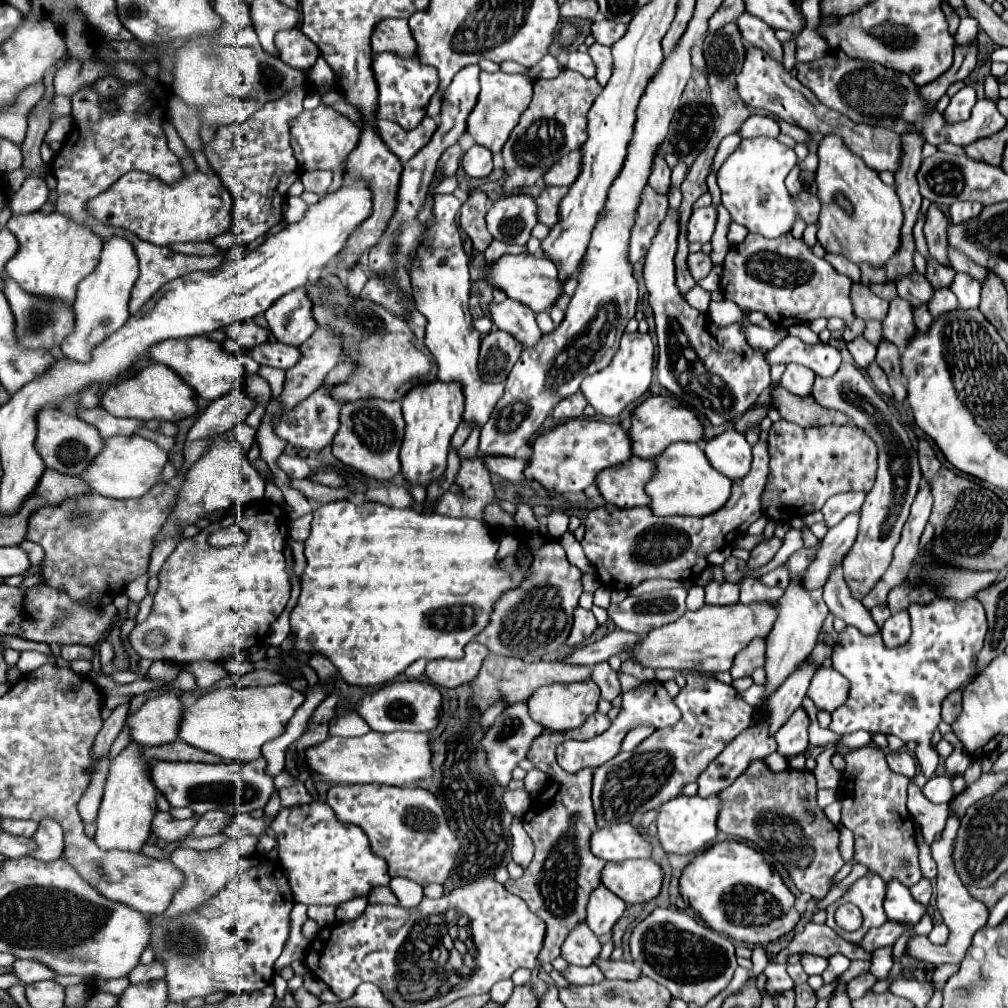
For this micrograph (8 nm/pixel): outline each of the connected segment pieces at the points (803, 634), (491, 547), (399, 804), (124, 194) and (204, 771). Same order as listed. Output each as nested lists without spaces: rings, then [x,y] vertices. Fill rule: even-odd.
[[[803,573],[790,575],[790,583],[784,591],[784,599],[778,601],[778,619],[766,639],[768,641],[766,665],[764,665],[766,683],[764,683],[762,701],[766,701],[766,697],[770,697],[772,691],[776,691],[780,683],[784,683],[802,661],[806,661],[806,657],[812,653],[812,649],[818,643],[818,633],[824,625],[824,619],[828,617],[828,607],[822,601],[823,588],[812,589],[812,591],[804,589],[802,579]]]
[[[332,501],[322,505],[320,509],[314,511],[312,519],[312,533],[306,539],[306,569],[302,575],[302,593],[298,597],[296,607],[290,613],[290,625],[292,631],[296,633],[294,645],[296,649],[310,653],[318,651],[326,655],[334,667],[338,669],[340,677],[344,677],[346,683],[350,685],[384,685],[398,677],[408,665],[412,665],[418,659],[458,659],[464,657],[464,647],[488,625],[488,619],[492,615],[492,609],[496,601],[508,591],[516,589],[516,585],[522,585],[530,577],[530,569],[522,569],[518,565],[518,557],[510,555],[502,561],[498,561],[498,535],[482,521],[478,519],[454,519],[454,517],[444,517],[438,513],[424,515],[414,509],[394,509],[382,503],[374,501],[364,501],[364,503],[352,503],[352,501]]]
[[[334,785],[328,789],[328,805],[334,809],[336,817],[344,823],[360,825],[370,843],[374,853],[386,859],[390,877],[408,877],[422,887],[428,883],[444,883],[458,853],[458,839],[450,831],[446,815],[432,793],[422,787],[394,787],[394,785]]]
[[[130,171],[122,175],[108,191],[88,201],[86,211],[100,223],[126,229],[140,239],[154,245],[212,241],[232,227],[232,195],[216,173],[196,171],[186,175],[180,183],[164,185],[160,179]]]
[[[150,759],[150,775],[158,791],[172,807],[190,807],[196,815],[220,809],[228,813],[250,813],[268,803],[274,783],[264,773],[266,761],[230,761],[230,763],[190,763],[190,761],[158,761]]]

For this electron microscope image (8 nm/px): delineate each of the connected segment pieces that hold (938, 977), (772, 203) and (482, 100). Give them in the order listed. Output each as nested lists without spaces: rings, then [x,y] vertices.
[[[944,964],[934,969],[934,974],[932,977],[932,981],[938,986],[942,987],[944,983],[955,973],[955,970],[952,966],[948,964]]]
[[[772,137],[744,139],[718,171],[722,205],[730,211],[732,221],[768,239],[790,233],[796,219],[802,219],[806,223],[818,223],[818,213],[822,207],[818,197],[814,193],[808,193],[806,189],[802,189],[798,195],[790,195],[784,185],[786,177],[797,162],[794,150]]]
[[[502,71],[496,73],[480,73],[480,95],[478,101],[468,115],[467,129],[472,139],[490,149],[494,155],[500,155],[504,143],[508,141],[512,129],[516,127],[520,113],[528,107],[532,99],[532,81],[528,75],[508,75]]]

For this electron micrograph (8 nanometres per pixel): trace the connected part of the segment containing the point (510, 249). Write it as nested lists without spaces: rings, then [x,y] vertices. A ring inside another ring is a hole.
[[[494,239],[492,245],[488,245],[488,249],[486,249],[486,261],[498,259],[504,253],[528,253],[528,249],[526,247],[518,247],[518,245],[508,245],[508,243],[502,243],[502,241]]]

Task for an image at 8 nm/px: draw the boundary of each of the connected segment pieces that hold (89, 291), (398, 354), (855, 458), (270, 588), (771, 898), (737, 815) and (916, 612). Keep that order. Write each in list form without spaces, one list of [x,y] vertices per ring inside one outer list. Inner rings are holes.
[[[122,237],[110,239],[102,249],[98,267],[78,285],[78,295],[74,301],[74,331],[62,343],[62,353],[68,359],[80,363],[90,361],[92,349],[100,341],[106,341],[108,335],[118,331],[128,321],[130,317],[128,301],[136,279],[138,279],[138,259],[134,255],[132,245]]]
[[[322,275],[320,281],[306,285],[304,289],[308,299],[312,301],[312,317],[316,319],[316,323],[342,337],[340,355],[344,357],[344,349],[356,349],[356,353],[360,353],[360,369],[356,369],[356,377],[332,389],[332,393],[340,397],[340,403],[366,397],[402,399],[404,391],[412,387],[416,379],[420,381],[428,375],[430,359],[412,343],[414,333],[404,321],[400,321],[400,317],[392,317],[392,313],[380,309],[380,305],[372,305],[372,301],[352,297],[346,291],[346,285],[336,275]]]
[[[778,421],[772,423],[768,431],[768,451],[770,451],[770,475],[762,497],[764,515],[776,521],[788,521],[790,517],[802,517],[812,511],[822,509],[826,499],[844,491],[864,491],[872,489],[876,479],[876,457],[878,449],[872,437],[856,425],[828,425],[822,429],[804,429],[796,423]]]
[[[256,501],[248,505],[246,511],[236,515],[228,515],[218,523],[210,523],[192,539],[180,539],[174,553],[166,559],[160,569],[160,585],[154,595],[152,613],[144,623],[138,623],[128,639],[132,639],[132,649],[150,661],[162,659],[172,663],[190,663],[190,661],[222,661],[230,655],[235,656],[239,651],[246,651],[252,645],[268,637],[270,625],[276,621],[278,613],[286,607],[290,597],[290,581],[284,571],[284,547],[288,541],[288,519],[286,511],[268,501]],[[238,523],[246,535],[248,543],[244,547],[212,547],[208,537],[224,525]],[[162,629],[168,635],[168,643],[162,649],[150,649],[144,645],[142,637],[146,631]]]
[[[722,841],[696,855],[682,871],[678,889],[682,899],[692,907],[698,919],[702,919],[710,929],[724,933],[736,941],[744,941],[750,945],[766,945],[770,941],[780,939],[788,931],[794,929],[800,915],[794,911],[794,895],[786,889],[780,875],[772,871],[762,853],[738,841]]]
[[[762,759],[750,763],[750,767],[724,791],[718,793],[722,807],[718,813],[718,829],[744,841],[752,841],[764,853],[780,861],[794,885],[820,901],[831,889],[836,871],[845,864],[838,845],[838,829],[830,823],[826,813],[816,803],[818,787],[812,771],[786,769],[782,773],[770,773]]]
[[[936,597],[928,605],[910,605],[908,613],[912,619],[912,637],[908,645],[898,649],[886,649],[880,633],[864,637],[854,627],[846,627],[840,633],[832,667],[850,681],[850,691],[848,699],[832,713],[830,729],[840,735],[864,729],[868,733],[892,733],[904,741],[918,741],[916,759],[922,771],[912,777],[912,783],[922,789],[939,761],[931,739],[940,723],[942,701],[974,675],[976,653],[984,645],[988,621],[976,597],[968,601]]]

